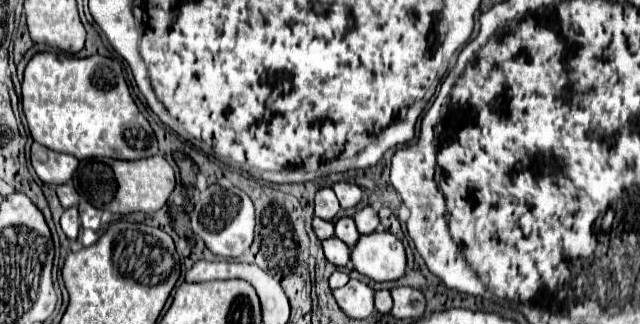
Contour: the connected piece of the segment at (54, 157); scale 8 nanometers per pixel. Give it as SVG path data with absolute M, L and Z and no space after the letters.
M33 143L31 145L31 165L43 183L63 185L73 177L79 161L73 155L55 153L39 143Z

